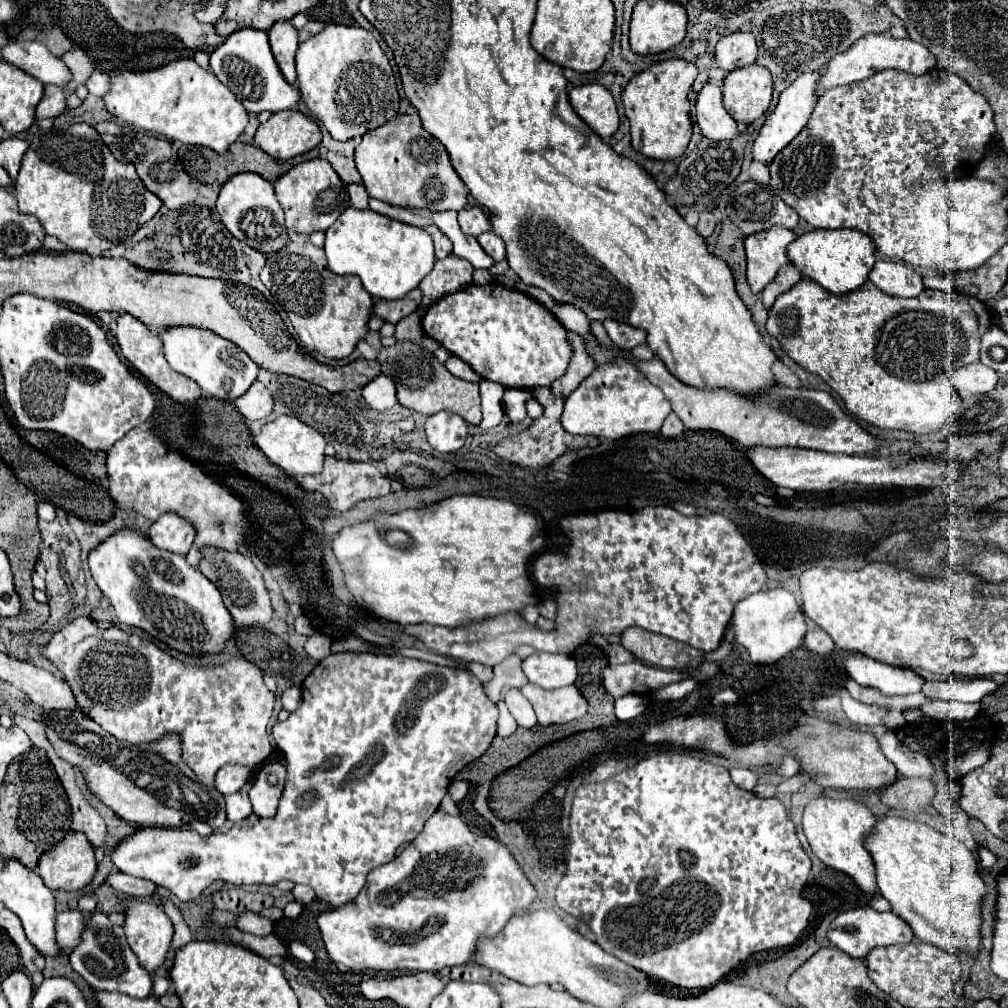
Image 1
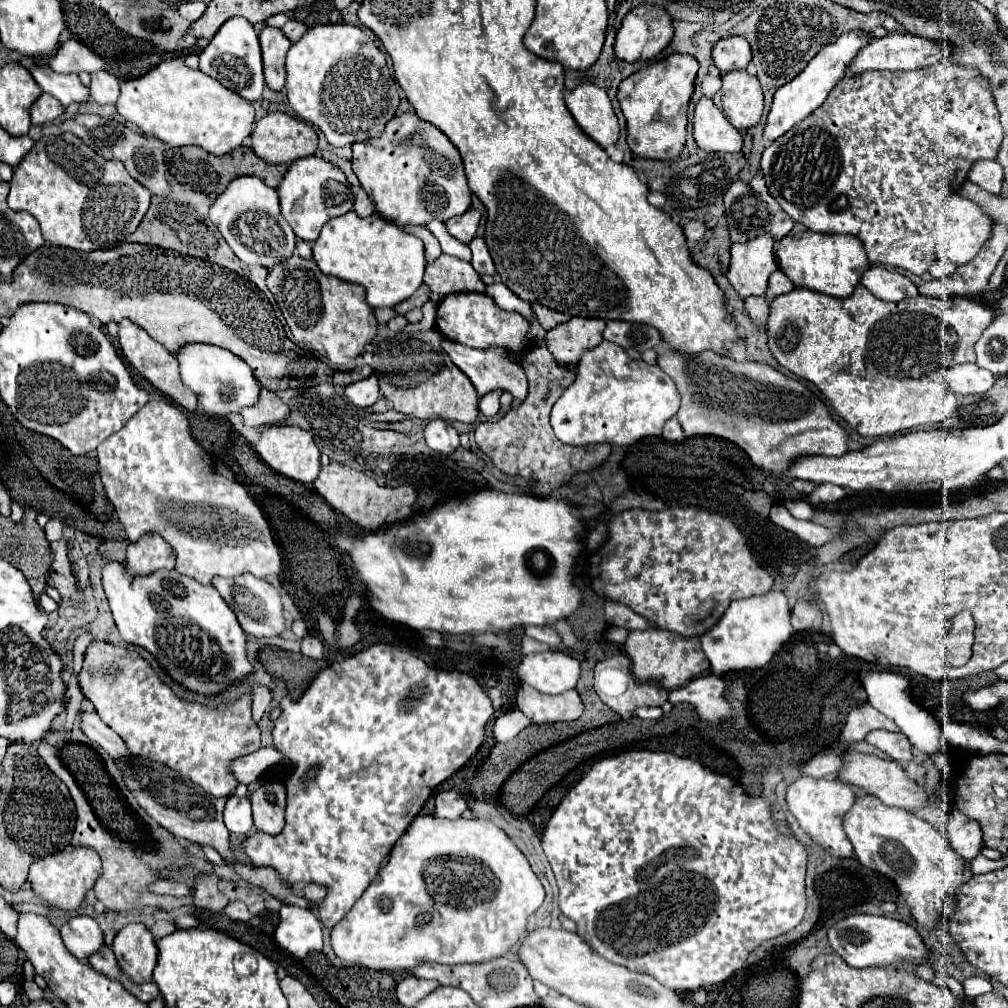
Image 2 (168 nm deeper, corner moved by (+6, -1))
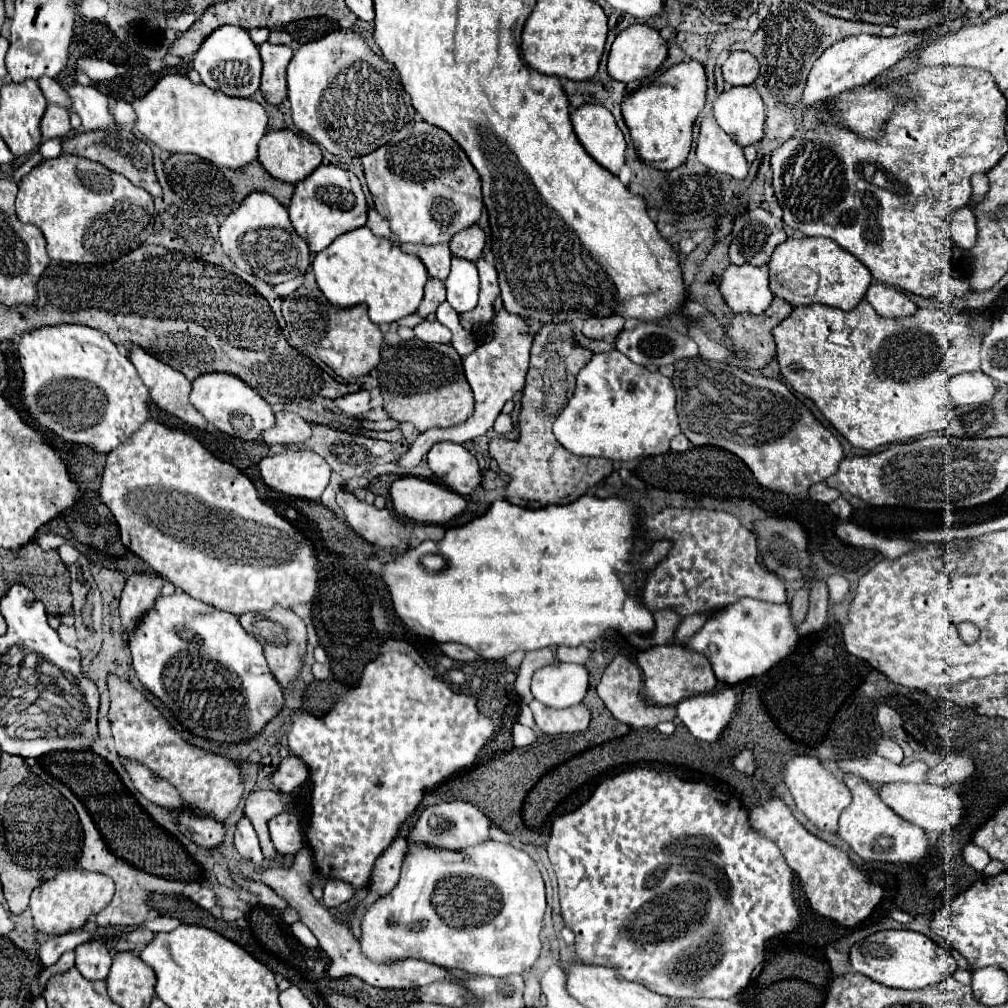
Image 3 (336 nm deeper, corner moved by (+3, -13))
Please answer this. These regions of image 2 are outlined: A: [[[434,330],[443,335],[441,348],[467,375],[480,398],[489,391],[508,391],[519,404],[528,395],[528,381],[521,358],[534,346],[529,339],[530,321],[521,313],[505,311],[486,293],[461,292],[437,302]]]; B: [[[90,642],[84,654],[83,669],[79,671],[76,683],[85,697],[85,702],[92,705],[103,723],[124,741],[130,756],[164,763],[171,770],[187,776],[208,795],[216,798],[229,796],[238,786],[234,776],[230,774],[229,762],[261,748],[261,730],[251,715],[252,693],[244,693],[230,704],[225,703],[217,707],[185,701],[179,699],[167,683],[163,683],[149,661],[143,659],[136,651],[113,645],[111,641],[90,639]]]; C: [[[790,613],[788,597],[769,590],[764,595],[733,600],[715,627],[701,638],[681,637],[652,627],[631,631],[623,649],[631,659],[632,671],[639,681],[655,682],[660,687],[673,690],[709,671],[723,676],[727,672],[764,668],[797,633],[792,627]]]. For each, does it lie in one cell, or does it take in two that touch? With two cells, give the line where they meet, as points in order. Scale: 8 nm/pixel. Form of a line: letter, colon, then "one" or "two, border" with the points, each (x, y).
A: two, border (444, 338), (477, 348), (502, 347), (513, 357), (520, 360)
B: one
C: two, border (700, 638), (700, 645), (710, 670)

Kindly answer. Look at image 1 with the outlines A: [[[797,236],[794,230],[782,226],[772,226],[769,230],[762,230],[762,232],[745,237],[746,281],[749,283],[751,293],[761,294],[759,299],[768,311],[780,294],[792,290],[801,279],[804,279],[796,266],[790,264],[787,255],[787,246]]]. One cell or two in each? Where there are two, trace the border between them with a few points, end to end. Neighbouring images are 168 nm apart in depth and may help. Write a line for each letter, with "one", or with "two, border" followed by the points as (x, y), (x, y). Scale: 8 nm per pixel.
A: two, border (789, 263), (783, 265), (776, 272), (760, 293)

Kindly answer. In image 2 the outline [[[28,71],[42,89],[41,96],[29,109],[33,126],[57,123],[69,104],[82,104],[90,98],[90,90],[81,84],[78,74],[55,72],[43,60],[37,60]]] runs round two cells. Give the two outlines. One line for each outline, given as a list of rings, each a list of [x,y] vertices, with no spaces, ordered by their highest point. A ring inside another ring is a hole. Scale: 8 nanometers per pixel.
[[[37,60],[36,64],[28,68],[28,71],[42,92],[56,97],[63,108],[74,102],[82,104],[90,98],[90,90],[81,84],[78,74],[55,72],[43,60]]]
[[[41,93],[41,96],[31,104],[29,109],[32,125],[45,126],[57,123],[57,120],[64,113],[61,103],[48,93]]]

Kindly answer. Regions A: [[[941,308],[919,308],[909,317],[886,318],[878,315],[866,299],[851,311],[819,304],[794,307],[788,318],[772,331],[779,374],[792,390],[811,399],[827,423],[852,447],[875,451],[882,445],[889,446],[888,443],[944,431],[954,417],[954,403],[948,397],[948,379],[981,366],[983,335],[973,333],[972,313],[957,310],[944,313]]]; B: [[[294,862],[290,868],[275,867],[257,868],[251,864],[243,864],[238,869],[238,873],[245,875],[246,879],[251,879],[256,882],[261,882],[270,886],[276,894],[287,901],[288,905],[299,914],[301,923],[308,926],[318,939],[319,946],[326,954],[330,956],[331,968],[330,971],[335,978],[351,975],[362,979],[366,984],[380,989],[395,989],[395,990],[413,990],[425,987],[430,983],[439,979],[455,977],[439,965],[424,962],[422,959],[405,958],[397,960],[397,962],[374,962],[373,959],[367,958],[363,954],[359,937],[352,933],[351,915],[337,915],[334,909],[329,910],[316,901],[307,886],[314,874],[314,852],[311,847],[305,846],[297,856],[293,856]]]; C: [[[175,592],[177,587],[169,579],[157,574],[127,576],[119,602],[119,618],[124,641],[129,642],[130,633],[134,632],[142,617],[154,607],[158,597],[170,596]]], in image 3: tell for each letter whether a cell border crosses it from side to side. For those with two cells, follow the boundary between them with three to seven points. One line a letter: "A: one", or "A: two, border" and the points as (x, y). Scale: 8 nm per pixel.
A: one
B: one
C: one

